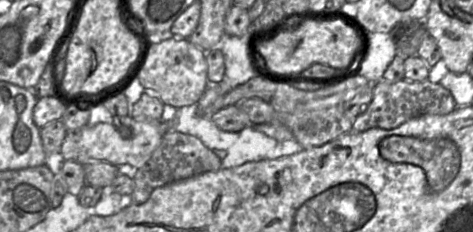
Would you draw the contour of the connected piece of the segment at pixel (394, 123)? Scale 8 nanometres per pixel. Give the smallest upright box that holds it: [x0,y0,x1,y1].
[353,79,457,132]

